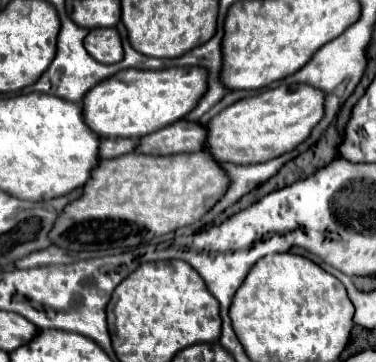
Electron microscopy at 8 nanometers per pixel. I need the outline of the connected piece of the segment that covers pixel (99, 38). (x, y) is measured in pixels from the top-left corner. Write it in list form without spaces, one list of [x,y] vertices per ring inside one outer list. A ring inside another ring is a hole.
[[[94,28],[84,38],[84,48],[100,64],[116,64],[122,60],[122,40],[116,28]]]

